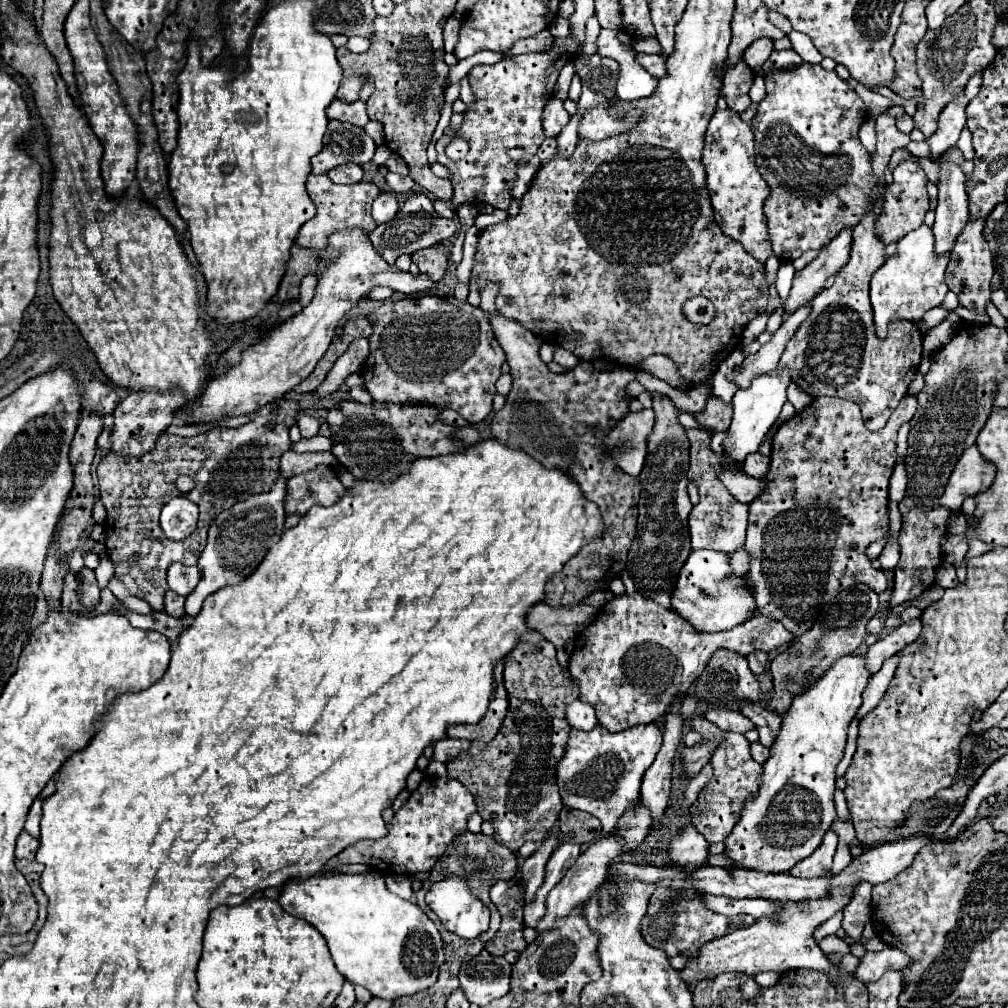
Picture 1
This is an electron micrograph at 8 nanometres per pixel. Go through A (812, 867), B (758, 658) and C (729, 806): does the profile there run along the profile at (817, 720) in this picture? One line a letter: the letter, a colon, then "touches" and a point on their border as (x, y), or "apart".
A: touches (811, 852)
B: apart
C: touches (745, 802)

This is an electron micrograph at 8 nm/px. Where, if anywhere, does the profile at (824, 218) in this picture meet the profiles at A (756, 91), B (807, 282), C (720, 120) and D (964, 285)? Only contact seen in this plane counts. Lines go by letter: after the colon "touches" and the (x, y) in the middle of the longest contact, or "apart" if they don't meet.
A: touches (764, 88)
B: touches (837, 235)
C: touches (767, 185)
D: apart

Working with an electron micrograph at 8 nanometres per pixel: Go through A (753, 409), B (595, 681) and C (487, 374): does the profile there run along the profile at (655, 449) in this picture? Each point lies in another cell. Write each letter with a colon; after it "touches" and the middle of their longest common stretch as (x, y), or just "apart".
A: apart
B: touches (652, 599)
C: apart

